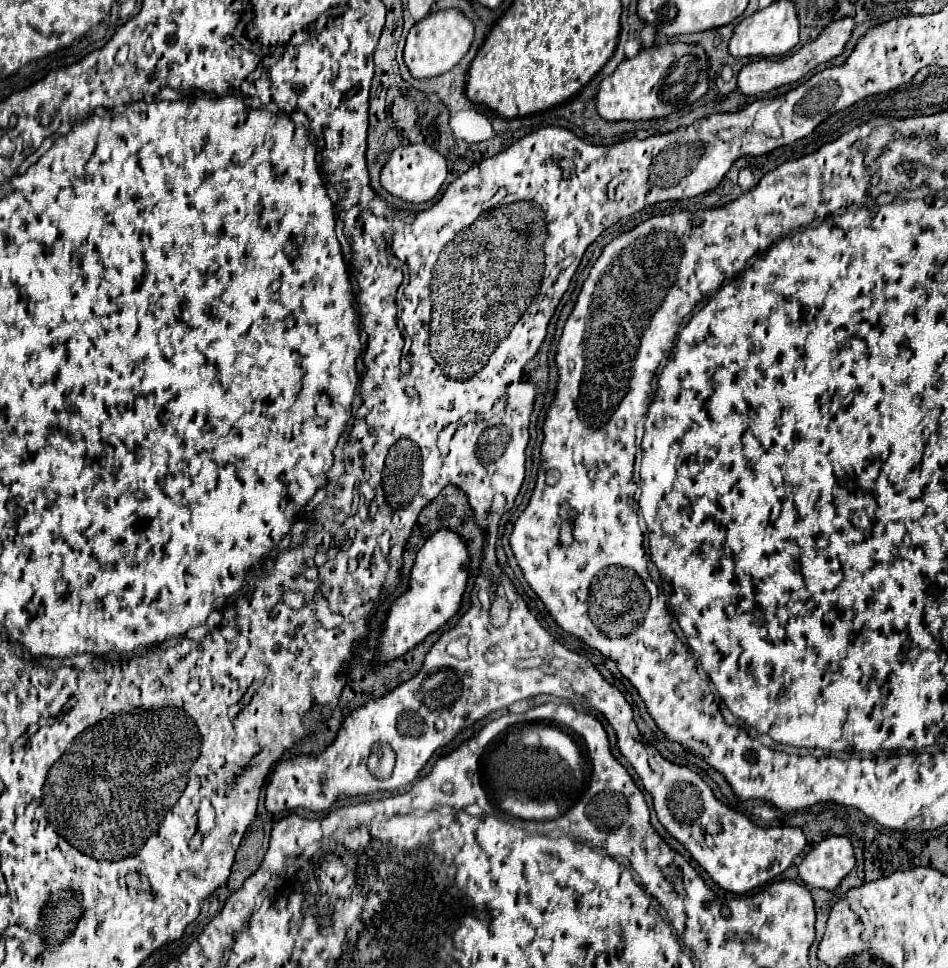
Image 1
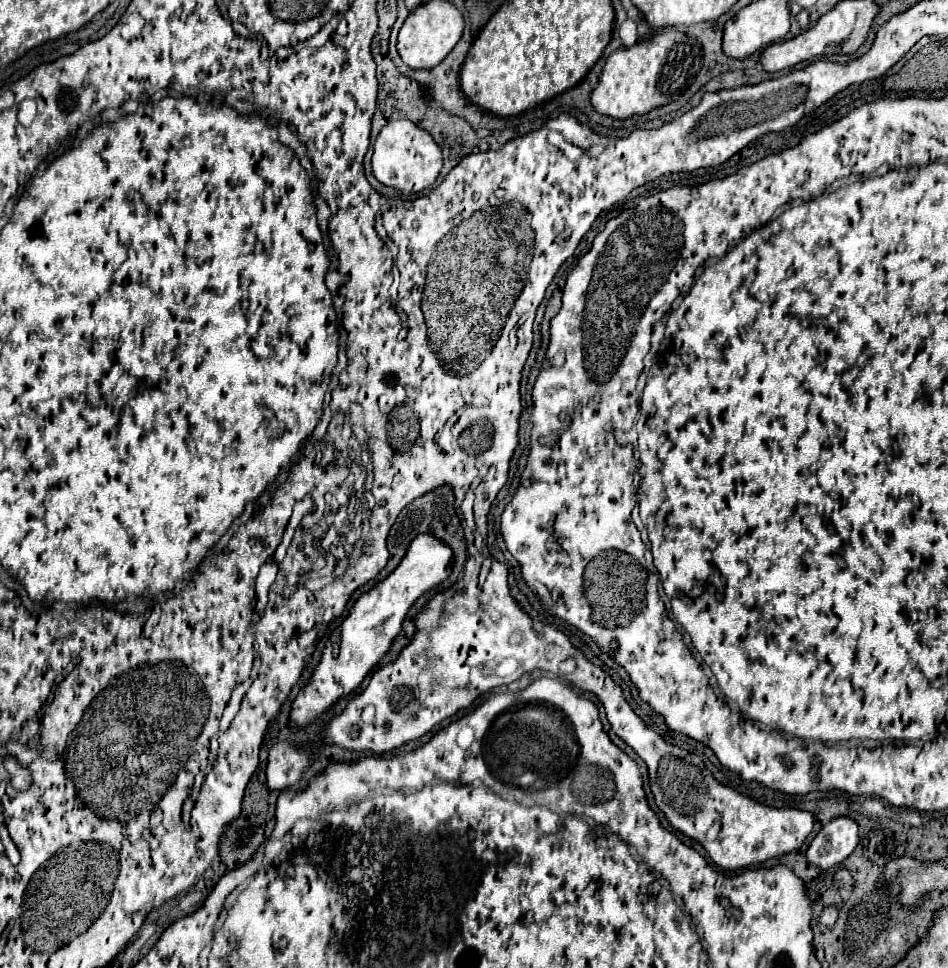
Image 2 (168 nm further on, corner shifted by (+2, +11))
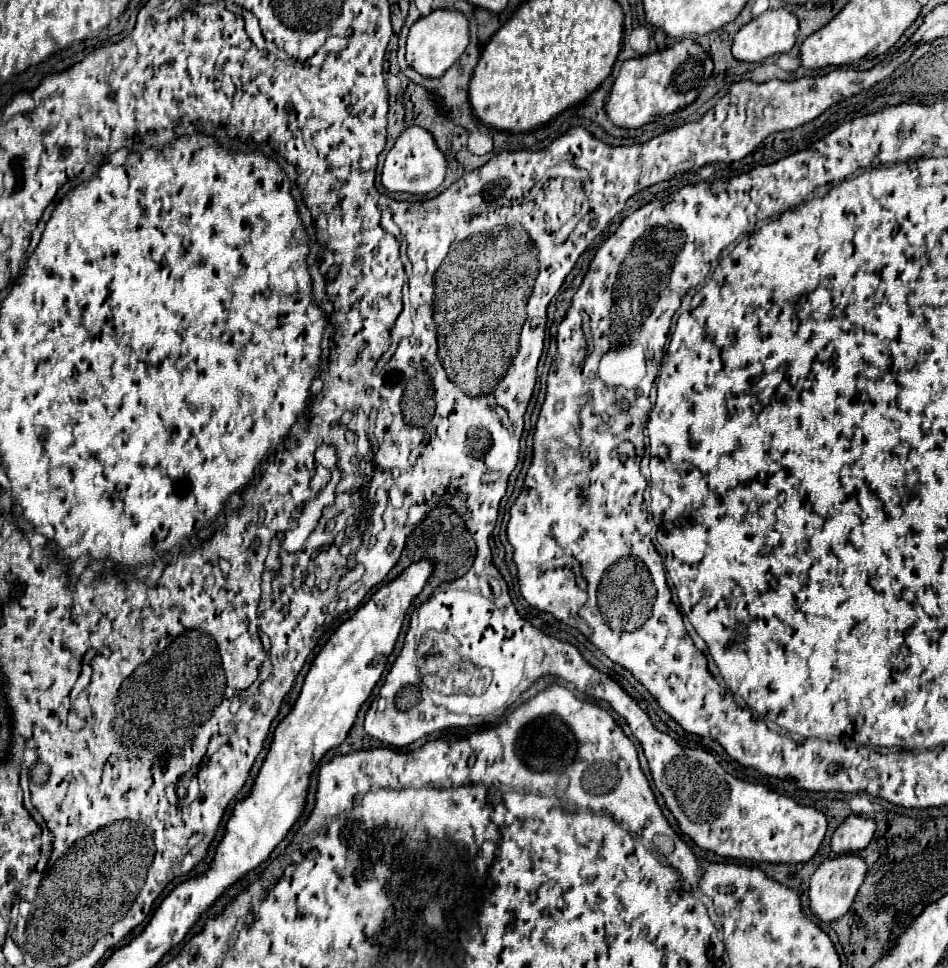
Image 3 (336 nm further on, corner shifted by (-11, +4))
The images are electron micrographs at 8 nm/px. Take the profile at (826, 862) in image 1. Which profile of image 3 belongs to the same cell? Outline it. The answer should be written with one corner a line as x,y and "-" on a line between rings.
848,815
832,835
832,851
838,855
864,849
876,831
876,823
862,815

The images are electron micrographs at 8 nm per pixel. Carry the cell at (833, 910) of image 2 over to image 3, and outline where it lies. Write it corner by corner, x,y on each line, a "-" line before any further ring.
840,855
834,859
826,859
810,877
808,895
810,895
812,913
824,923
832,923
834,919
840,919
850,909
850,905
865,879
866,871
866,863
858,855

